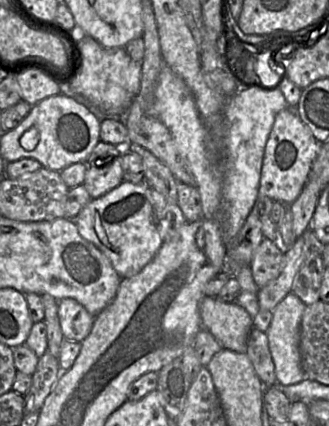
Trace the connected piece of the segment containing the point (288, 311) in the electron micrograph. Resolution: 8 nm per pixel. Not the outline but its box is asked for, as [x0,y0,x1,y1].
[267,292,306,384]

